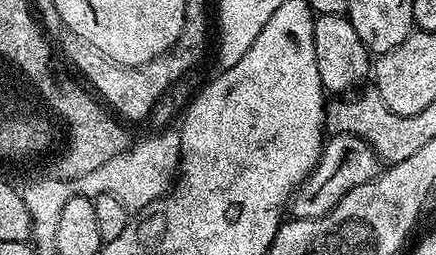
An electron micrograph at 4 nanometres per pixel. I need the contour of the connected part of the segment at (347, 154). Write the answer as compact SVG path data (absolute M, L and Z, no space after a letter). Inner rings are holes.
M334 133L323 144L322 154L314 169L295 189L293 197L288 202L288 213L294 219L316 219L323 217L352 187L360 187L360 183L368 183L380 172L380 158L374 148L364 139L351 133Z

